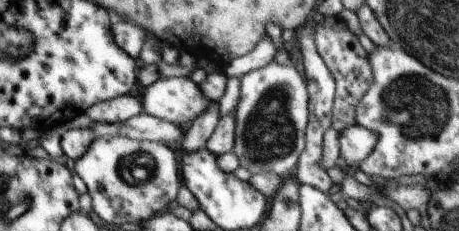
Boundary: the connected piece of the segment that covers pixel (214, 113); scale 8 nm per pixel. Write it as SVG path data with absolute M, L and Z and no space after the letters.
M215 102L209 105L209 108L195 119L190 129L187 129L187 133L185 133L179 145L181 151L197 152L206 146L219 121L220 103Z

